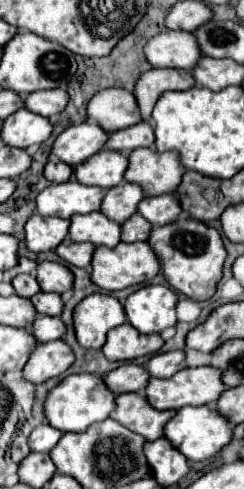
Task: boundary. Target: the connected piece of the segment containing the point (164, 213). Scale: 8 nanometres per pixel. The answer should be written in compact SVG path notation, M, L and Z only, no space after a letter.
M163 194L159 198L145 198L139 204L139 214L147 218L153 226L163 226L169 222L175 222L181 214L179 200L175 200L173 194Z

